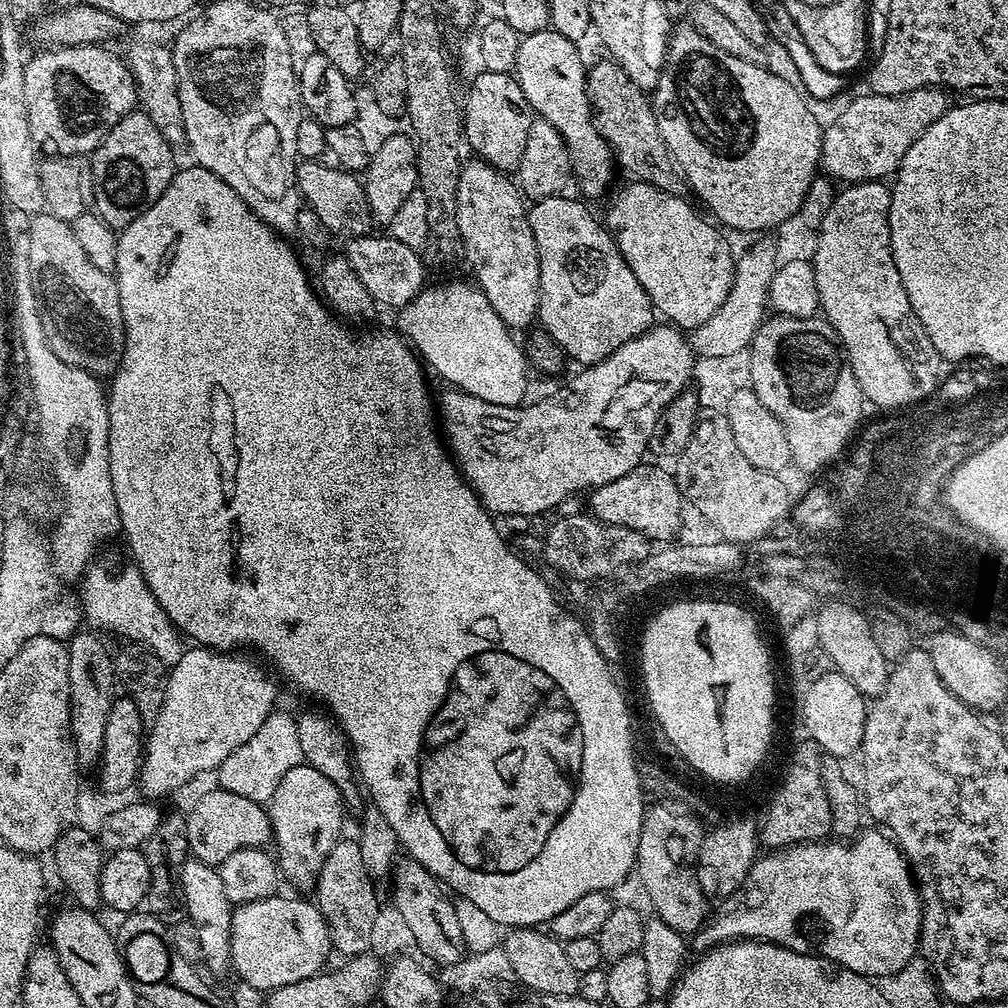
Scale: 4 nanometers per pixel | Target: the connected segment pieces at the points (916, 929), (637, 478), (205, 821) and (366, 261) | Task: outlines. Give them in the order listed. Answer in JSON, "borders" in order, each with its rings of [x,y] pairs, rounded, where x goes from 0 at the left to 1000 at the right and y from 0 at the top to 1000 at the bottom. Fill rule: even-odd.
{"borders":[[[[865,819],[862,825],[854,824],[844,835],[818,831],[813,835],[783,837],[781,841],[772,841],[758,848],[748,854],[734,882],[717,890],[710,906],[707,909],[705,906],[694,924],[686,930],[686,939],[688,937],[691,945],[697,946],[704,940],[731,933],[759,933],[775,937],[778,940],[790,940],[790,932],[794,929],[794,909],[811,909],[817,916],[813,947],[834,960],[885,964],[901,952],[906,938],[913,933],[913,886],[903,855],[880,824]]],[[[635,459],[632,464],[625,466],[625,470],[617,470],[617,474],[601,478],[601,482],[586,485],[581,500],[586,511],[599,520],[611,520],[613,523],[636,528],[647,538],[663,538],[671,534],[666,532],[675,528],[681,500],[676,493],[675,484],[671,481],[670,471],[664,465],[662,468],[651,460],[643,459]]],[[[217,780],[211,781],[211,786],[202,786],[190,798],[190,803],[185,806],[185,831],[187,844],[191,850],[211,859],[217,859],[232,847],[237,841],[262,841],[270,832],[270,816],[262,798],[252,796],[248,792],[240,792],[238,788],[228,788]]],[[[366,232],[346,235],[339,248],[348,266],[373,301],[380,305],[383,303],[398,306],[410,299],[422,285],[423,263],[412,247],[400,244],[399,240],[388,234],[381,234],[373,235],[372,232]]]]}

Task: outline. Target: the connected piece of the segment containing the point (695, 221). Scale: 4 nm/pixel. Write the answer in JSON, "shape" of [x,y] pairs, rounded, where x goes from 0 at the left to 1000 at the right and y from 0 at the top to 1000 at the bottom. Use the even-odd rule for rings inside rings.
{"shape":[[[623,181],[603,208],[601,225],[610,233],[617,256],[625,264],[625,268],[629,268],[629,276],[637,280],[641,292],[647,297],[648,307],[654,313],[656,310],[658,316],[670,324],[686,327],[696,323],[724,292],[728,251],[726,252],[721,240],[714,235],[715,227],[709,221],[701,222],[679,197],[678,193],[670,194],[658,190],[647,183]]]}

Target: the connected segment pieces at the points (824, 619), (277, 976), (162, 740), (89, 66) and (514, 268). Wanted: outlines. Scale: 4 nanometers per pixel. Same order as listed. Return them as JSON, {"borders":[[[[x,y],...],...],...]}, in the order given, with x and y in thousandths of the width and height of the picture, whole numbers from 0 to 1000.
{"borders":[[[[819,599],[813,604],[810,627],[819,650],[825,654],[824,662],[835,668],[859,692],[871,692],[881,680],[883,656],[875,651],[865,628],[866,620],[856,611],[852,602],[844,599]]],[[[275,887],[268,891],[260,891],[256,895],[244,895],[231,900],[226,943],[229,963],[234,963],[241,975],[252,978],[263,986],[269,984],[271,980],[288,978],[292,974],[300,974],[314,967],[324,957],[321,955],[325,952],[325,944],[329,943],[329,932],[323,915],[317,902],[309,892],[289,893],[286,889]]],[[[201,641],[180,646],[180,656],[167,668],[165,692],[155,714],[150,715],[145,730],[143,749],[137,771],[140,791],[167,790],[187,778],[197,766],[217,763],[218,757],[229,746],[236,744],[240,736],[248,736],[252,728],[264,716],[264,712],[275,701],[274,679],[266,672],[267,664],[261,658],[253,659],[246,651],[230,651],[226,645],[211,645]]],[[[78,44],[72,48],[50,48],[40,50],[40,53],[33,55],[25,63],[25,99],[26,113],[29,115],[29,133],[35,146],[44,153],[59,153],[61,155],[82,155],[94,151],[95,146],[103,140],[103,134],[119,120],[126,111],[132,110],[136,106],[135,83],[131,80],[131,75],[127,72],[127,66],[124,65],[122,59],[111,52],[106,52],[106,47],[97,44]]],[[[475,157],[467,158],[457,164],[454,181],[454,226],[459,236],[461,259],[465,264],[467,262],[472,274],[471,281],[486,298],[497,317],[508,327],[523,326],[535,311],[537,280],[536,257],[523,205],[515,186],[503,172],[485,165]]]]}

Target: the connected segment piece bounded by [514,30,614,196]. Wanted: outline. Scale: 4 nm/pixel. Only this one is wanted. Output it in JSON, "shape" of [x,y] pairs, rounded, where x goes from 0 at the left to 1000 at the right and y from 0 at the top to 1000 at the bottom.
{"shape":[[[547,30],[521,35],[514,46],[510,74],[518,85],[520,103],[535,118],[546,121],[563,145],[570,182],[575,182],[581,193],[595,194],[607,183],[609,156],[607,146],[591,127],[587,101],[583,97],[581,63],[571,48],[574,47],[568,41]]]}

